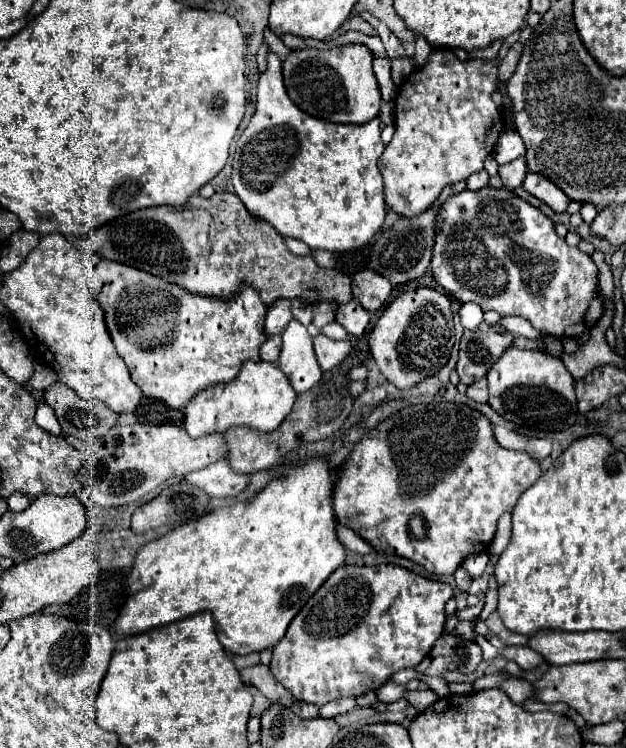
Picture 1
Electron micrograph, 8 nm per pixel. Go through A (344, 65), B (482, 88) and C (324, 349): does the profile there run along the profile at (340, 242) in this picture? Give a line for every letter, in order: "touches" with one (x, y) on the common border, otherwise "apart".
A: touches (311, 114)
B: touches (381, 177)
C: apart

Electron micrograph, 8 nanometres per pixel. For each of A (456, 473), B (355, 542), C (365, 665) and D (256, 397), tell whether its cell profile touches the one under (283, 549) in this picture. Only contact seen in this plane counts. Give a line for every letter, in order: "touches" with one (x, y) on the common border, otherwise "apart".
A: touches (332, 498)
B: touches (340, 540)
C: touches (306, 602)
D: apart

